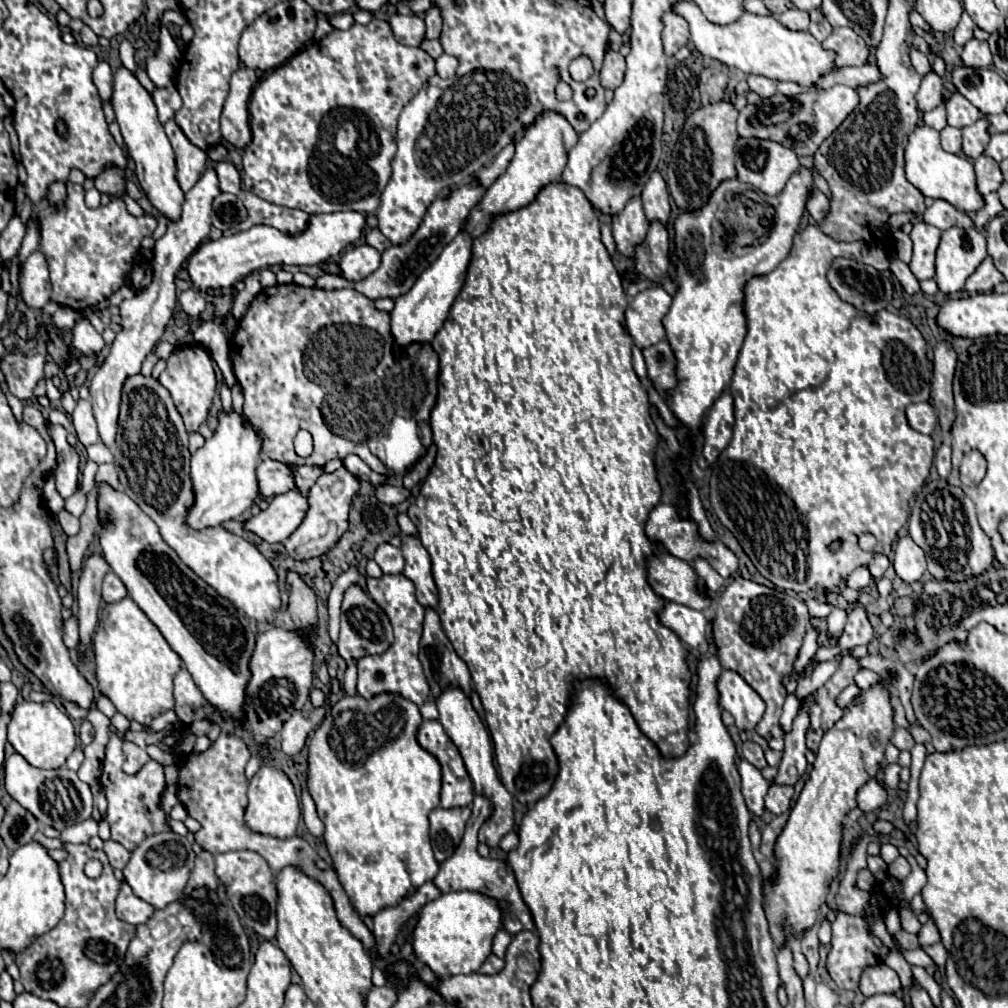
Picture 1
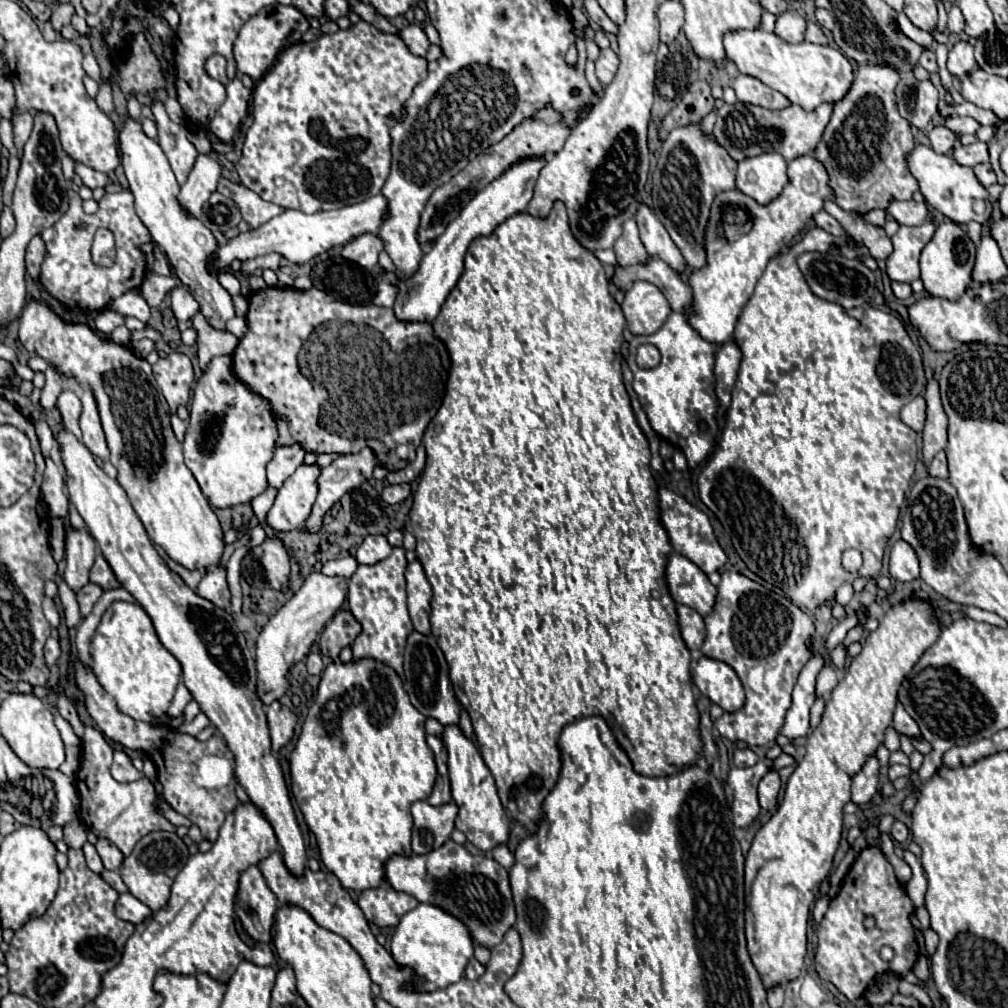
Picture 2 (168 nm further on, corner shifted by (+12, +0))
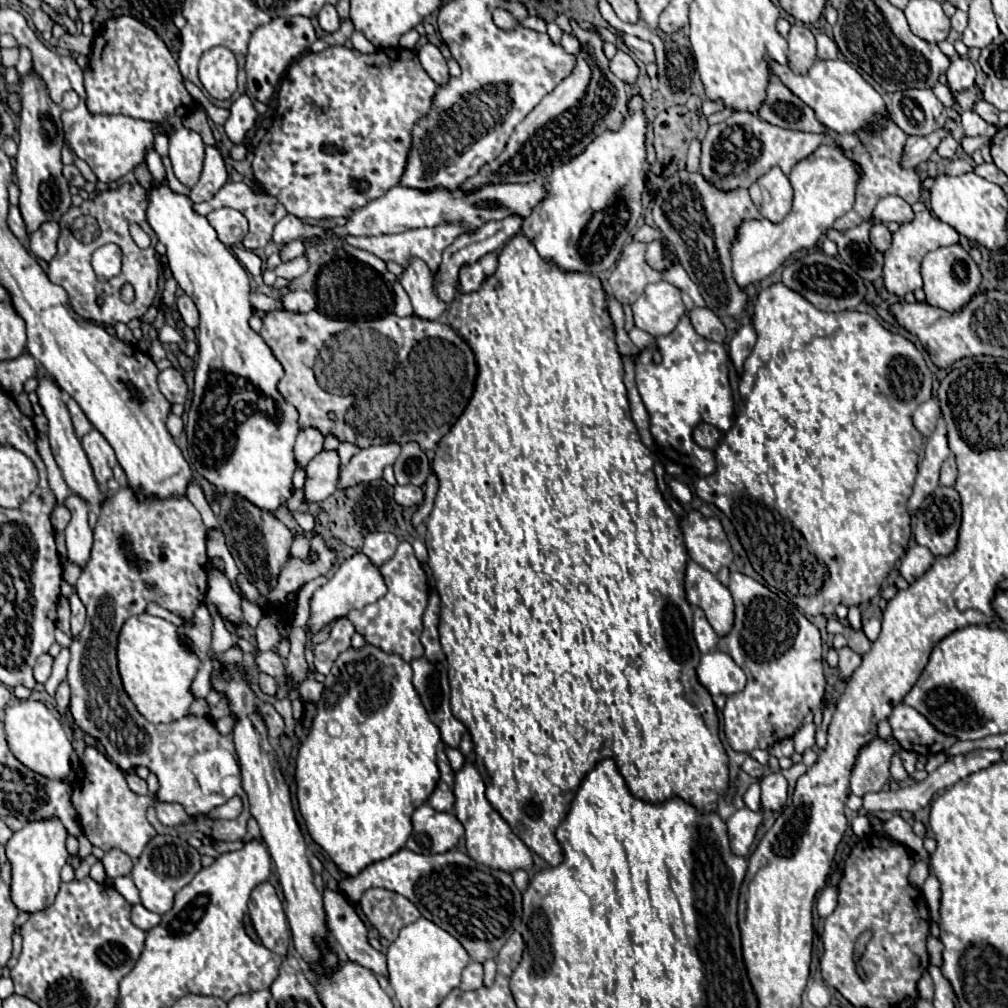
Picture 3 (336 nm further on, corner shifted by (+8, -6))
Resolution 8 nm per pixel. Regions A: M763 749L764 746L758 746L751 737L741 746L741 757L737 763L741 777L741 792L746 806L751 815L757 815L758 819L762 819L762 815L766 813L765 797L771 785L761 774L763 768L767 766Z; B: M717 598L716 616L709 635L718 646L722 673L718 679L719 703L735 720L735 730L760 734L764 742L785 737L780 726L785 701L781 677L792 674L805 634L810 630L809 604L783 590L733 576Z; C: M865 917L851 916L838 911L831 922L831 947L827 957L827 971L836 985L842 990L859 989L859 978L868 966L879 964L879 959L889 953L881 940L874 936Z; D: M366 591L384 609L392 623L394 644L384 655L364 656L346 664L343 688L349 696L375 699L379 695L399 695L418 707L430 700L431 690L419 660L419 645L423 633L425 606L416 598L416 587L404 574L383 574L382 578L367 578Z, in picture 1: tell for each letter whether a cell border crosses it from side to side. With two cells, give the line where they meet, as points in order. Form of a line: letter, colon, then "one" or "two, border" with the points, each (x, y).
A: two, border (741, 757), (743, 756), (761, 770)
B: two, border (723, 669), (735, 671), (759, 695), (765, 704), (765, 715), (755, 726), (754, 733)
C: one
D: two, border (357, 661), (356, 678), (356, 694)

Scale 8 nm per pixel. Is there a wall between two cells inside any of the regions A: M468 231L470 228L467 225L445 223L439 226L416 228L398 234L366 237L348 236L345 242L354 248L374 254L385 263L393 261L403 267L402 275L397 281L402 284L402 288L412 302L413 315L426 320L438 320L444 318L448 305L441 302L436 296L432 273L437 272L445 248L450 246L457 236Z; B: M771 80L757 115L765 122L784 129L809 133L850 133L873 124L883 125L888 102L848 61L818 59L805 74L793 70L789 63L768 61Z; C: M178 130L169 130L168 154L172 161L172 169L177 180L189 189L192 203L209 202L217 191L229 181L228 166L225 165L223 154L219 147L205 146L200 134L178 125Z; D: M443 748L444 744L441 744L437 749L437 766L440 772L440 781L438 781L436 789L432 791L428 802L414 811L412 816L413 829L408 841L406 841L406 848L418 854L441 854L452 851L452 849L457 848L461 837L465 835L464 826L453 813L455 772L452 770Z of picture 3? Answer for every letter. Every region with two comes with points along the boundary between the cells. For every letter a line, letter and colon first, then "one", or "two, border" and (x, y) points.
A: two, border (403, 267), (411, 256), (415, 256), (425, 263), (431, 273)
B: two, border (771, 77), (777, 78), (809, 106), (815, 117), (830, 132)
C: two, border (205, 146), (199, 177), (189, 189)
D: two, border (426, 803), (440, 811), (450, 811), (452, 813)

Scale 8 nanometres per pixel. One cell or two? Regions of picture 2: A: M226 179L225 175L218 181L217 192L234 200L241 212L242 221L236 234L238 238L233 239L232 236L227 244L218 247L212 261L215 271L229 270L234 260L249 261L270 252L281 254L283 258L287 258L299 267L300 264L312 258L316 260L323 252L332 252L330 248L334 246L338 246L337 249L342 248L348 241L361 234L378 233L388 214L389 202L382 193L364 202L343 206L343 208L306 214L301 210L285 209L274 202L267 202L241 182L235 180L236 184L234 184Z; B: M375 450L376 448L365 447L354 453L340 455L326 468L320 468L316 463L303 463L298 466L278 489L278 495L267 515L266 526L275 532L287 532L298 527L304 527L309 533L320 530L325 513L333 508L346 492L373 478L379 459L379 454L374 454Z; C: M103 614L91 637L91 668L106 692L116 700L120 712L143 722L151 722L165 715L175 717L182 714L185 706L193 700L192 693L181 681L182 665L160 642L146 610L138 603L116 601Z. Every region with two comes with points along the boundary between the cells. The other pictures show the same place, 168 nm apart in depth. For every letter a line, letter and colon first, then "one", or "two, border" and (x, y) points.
A: two, border (285, 211), (274, 215), (254, 229), (238, 233)
B: two, border (321, 468), (316, 481), (317, 495), (311, 507), (311, 512), (303, 526)
C: two, border (180, 680), (174, 690), (171, 704), (167, 708), (166, 714)

